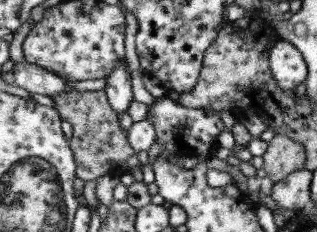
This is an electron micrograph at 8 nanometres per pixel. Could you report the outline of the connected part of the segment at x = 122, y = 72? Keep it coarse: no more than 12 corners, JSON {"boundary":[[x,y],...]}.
{"boundary":[[121,60],[104,89],[113,109],[132,111],[133,83]]}

